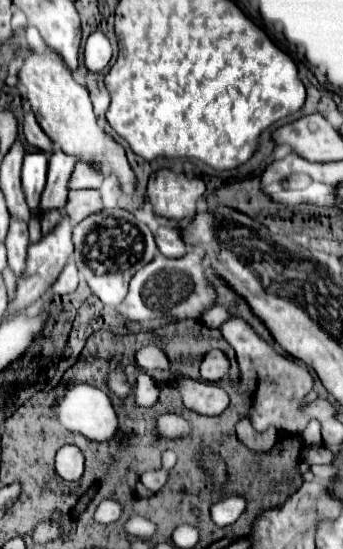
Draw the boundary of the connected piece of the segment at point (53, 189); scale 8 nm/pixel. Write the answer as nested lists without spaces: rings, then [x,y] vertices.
[[[59,147],[49,157],[49,171],[47,171],[47,187],[41,195],[41,209],[61,207],[65,205],[65,199],[69,195],[69,175],[73,173],[73,167],[77,163],[77,157],[65,155]]]

